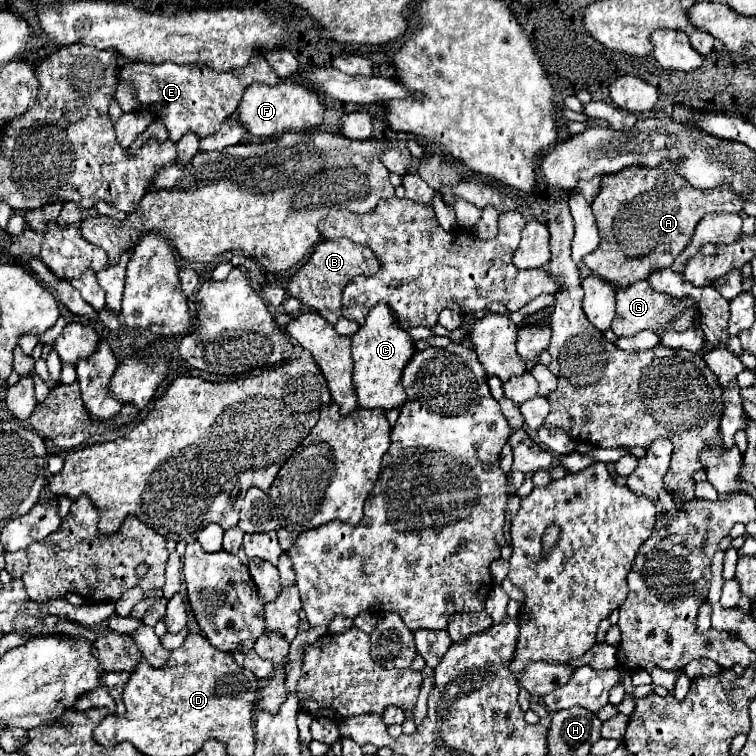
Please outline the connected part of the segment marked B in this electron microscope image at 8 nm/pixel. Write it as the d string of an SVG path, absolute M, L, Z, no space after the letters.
M348 238L324 240L320 246L316 246L312 258L290 278L288 294L298 298L304 306L318 310L318 314L324 316L328 322L336 324L336 320L342 316L342 290L344 290L344 286L352 278L356 278L358 274L364 274L364 276L376 274L378 268L380 268L378 256L368 246L356 244Z

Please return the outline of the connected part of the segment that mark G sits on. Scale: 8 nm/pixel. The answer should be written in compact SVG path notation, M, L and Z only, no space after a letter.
M636 282L630 284L626 290L616 290L616 316L612 320L612 330L616 336L634 336L636 332L644 328L660 328L664 326L670 318L674 318L678 312L691 307L695 301L692 298L677 299L660 294L650 284L646 282Z

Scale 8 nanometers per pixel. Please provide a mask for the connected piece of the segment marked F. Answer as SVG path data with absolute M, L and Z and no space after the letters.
M280 82L276 86L252 84L238 106L238 120L246 124L248 132L254 136L278 136L284 132L304 132L308 128L320 126L322 118L324 118L324 106L318 94L296 82Z

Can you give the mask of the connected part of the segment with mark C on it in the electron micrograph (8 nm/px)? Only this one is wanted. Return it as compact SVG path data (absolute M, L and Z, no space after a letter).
M384 302L376 304L368 312L366 322L352 336L354 386L358 394L358 404L362 408L384 408L384 410L400 408L406 400L406 392L400 384L400 376L412 354L416 354L416 348L408 330L396 322L388 304Z

